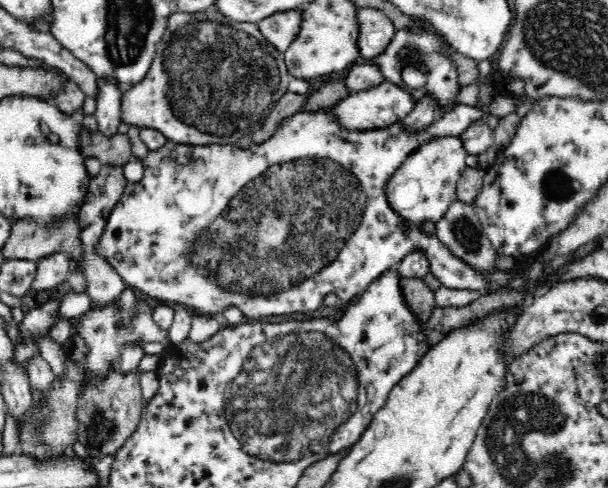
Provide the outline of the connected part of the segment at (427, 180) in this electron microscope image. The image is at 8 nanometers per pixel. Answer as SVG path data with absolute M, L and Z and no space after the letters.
M441 137L431 139L428 143L419 145L407 158L405 162L391 174L391 178L385 184L385 199L389 207L395 211L402 219L411 223L437 222L449 208L449 204L458 199L456 188L459 177L463 170L467 168L465 162L467 151L463 147L460 137Z

